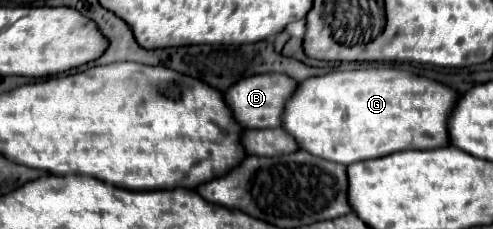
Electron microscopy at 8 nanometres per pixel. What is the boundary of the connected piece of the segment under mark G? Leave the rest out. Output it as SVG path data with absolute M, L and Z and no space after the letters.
M394 68L370 70L338 70L324 76L312 76L296 84L294 92L286 98L280 116L280 128L288 132L300 150L338 164L352 164L358 160L382 158L400 150L430 150L446 146L444 142L444 114L452 106L456 92L444 84Z

